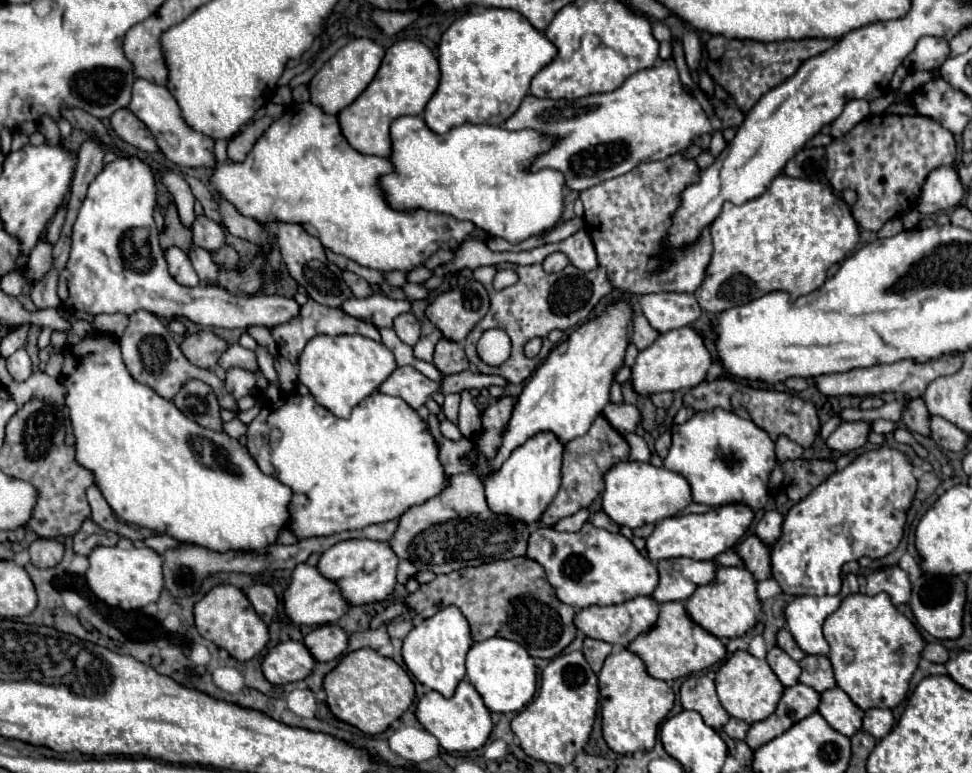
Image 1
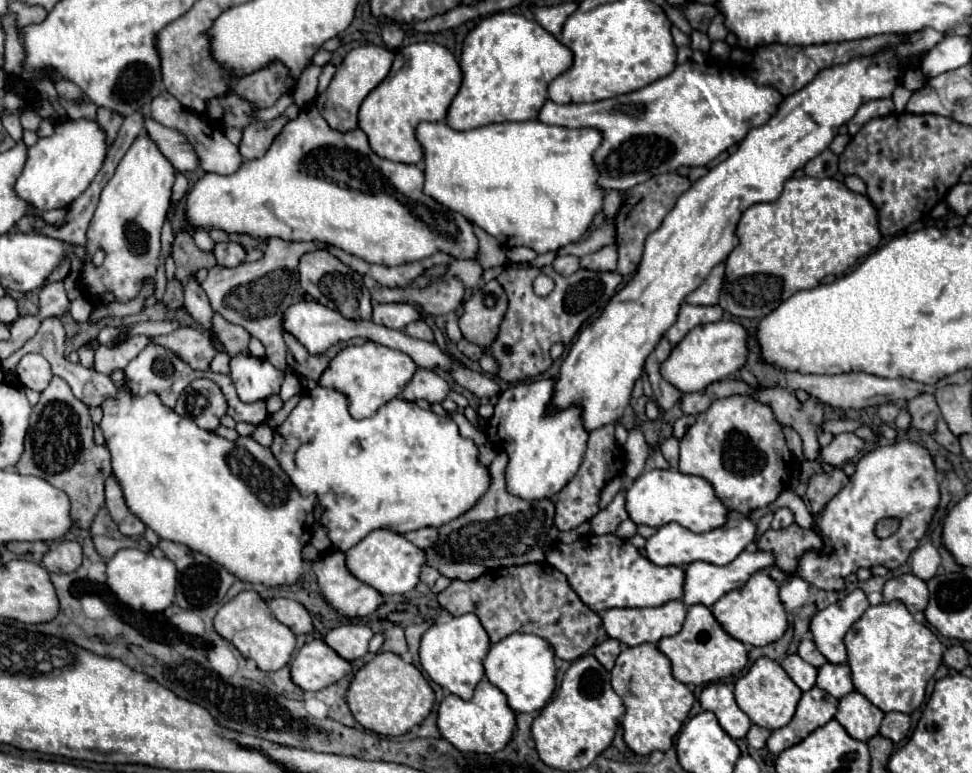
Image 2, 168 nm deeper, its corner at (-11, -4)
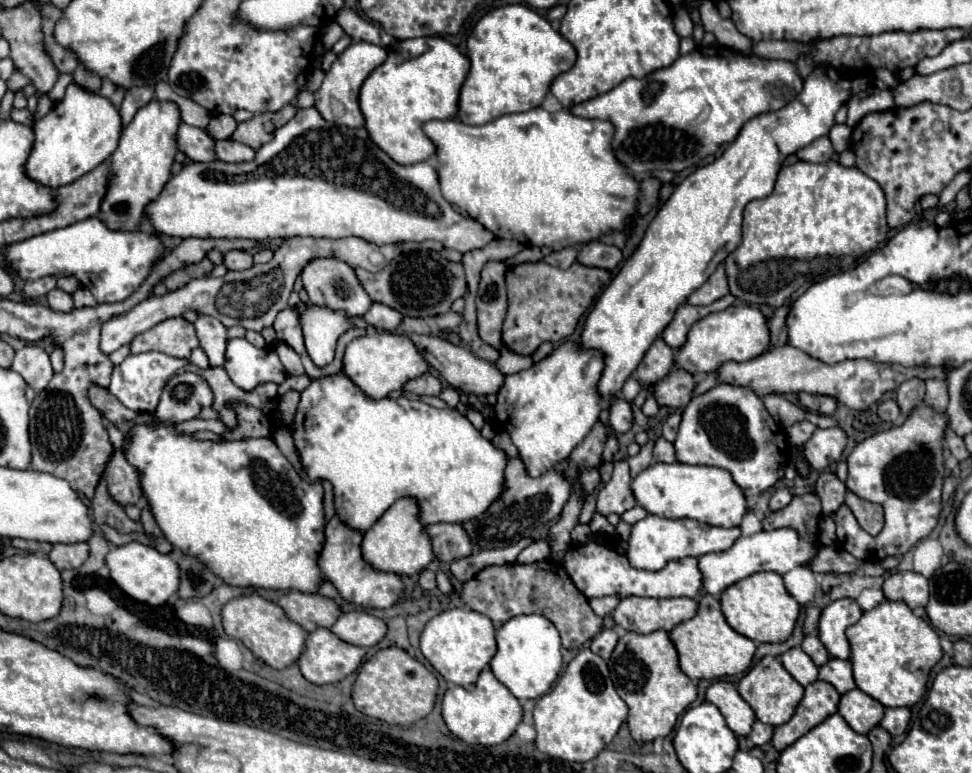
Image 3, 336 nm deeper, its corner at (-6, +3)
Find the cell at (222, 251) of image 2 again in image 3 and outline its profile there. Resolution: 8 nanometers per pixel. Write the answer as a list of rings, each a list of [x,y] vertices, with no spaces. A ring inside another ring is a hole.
[[[246,250],[224,252],[224,266],[228,266],[228,270],[246,270],[252,266],[252,254]]]

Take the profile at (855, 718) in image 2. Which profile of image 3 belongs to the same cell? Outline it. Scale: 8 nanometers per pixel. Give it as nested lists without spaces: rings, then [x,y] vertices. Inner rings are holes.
[[[854,688],[846,694],[842,694],[840,704],[838,704],[838,714],[846,720],[846,724],[854,732],[868,734],[882,720],[884,706],[878,700],[864,694],[862,690]]]

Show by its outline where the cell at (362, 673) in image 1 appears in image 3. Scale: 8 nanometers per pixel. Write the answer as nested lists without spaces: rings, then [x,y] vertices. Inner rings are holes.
[[[390,646],[378,650],[360,666],[352,688],[352,700],[356,710],[370,718],[378,718],[388,724],[410,726],[432,712],[436,702],[436,690],[438,680],[426,666],[410,658],[404,650]]]

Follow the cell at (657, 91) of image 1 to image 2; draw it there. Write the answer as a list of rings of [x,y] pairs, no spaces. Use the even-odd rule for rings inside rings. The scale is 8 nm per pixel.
[[[687,61],[677,65],[675,71],[667,77],[653,81],[649,87],[617,95],[613,99],[603,99],[595,103],[569,103],[557,105],[547,101],[539,113],[539,119],[547,125],[565,125],[565,127],[597,127],[603,133],[603,145],[595,151],[593,159],[599,169],[599,183],[603,189],[627,191],[647,179],[677,171],[679,167],[701,167],[713,161],[719,153],[727,151],[731,145],[743,141],[749,129],[759,127],[777,113],[783,95],[771,85],[757,85],[755,79],[747,73],[727,69],[719,63],[709,67],[707,63]]]

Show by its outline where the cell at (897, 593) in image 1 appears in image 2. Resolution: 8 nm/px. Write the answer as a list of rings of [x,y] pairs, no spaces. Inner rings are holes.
[[[901,575],[901,577],[893,577],[885,583],[883,589],[883,599],[885,603],[891,601],[901,601],[907,605],[907,609],[911,613],[917,611],[925,611],[927,603],[929,603],[929,591],[927,591],[927,583],[915,575]]]

